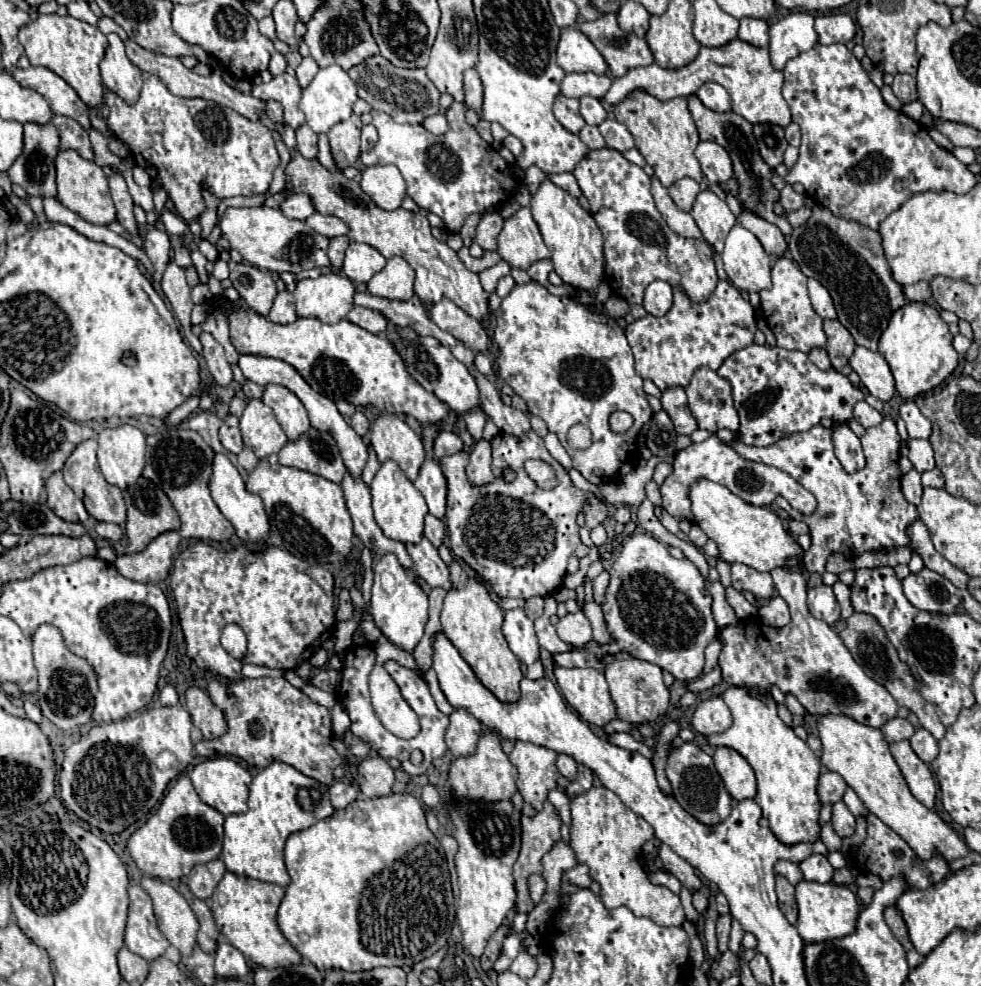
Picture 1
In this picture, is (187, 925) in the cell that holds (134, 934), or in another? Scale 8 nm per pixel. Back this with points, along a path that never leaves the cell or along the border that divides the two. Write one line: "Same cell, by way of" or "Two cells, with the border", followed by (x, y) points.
Two cells, with the border (138, 882), (147, 892), (147, 895), (151, 897), (158, 928), (169, 940), (171, 948)

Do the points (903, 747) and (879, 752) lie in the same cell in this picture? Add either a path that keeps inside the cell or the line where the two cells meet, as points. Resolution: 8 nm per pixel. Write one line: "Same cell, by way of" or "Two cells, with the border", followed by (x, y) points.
Two cells, with the border (889, 744), (891, 753), (913, 797), (919, 803), (925, 805), (925, 807), (934, 810)

